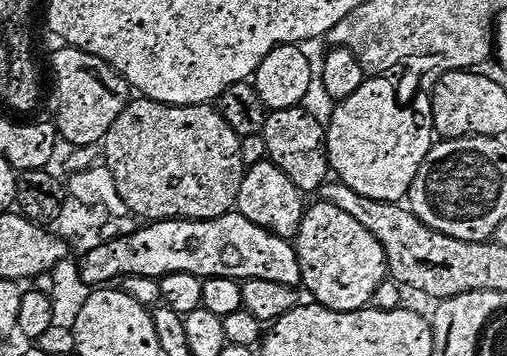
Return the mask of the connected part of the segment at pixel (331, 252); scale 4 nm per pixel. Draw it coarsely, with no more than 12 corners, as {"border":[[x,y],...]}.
{"border":[[341,207],[306,210],[302,284],[356,313],[389,277],[382,244]]}

